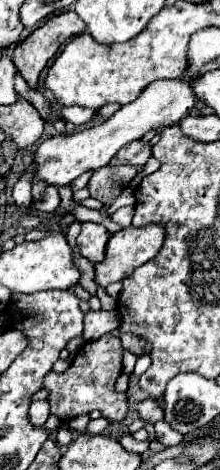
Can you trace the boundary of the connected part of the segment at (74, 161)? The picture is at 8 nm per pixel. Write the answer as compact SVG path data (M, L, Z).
M187 79L153 81L149 89L143 89L137 101L123 105L107 121L79 133L63 133L43 141L35 151L33 183L45 183L53 187L69 185L79 175L105 167L123 145L131 143L133 139L141 139L147 131L177 125L183 117L187 117L193 111L193 107L195 107L195 93L191 91L191 83Z

